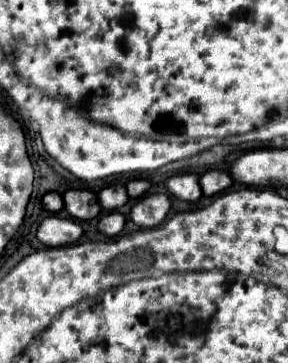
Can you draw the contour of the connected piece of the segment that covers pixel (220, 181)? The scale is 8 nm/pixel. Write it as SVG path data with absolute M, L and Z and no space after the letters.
M208 171L200 177L200 187L206 197L222 193L232 185L232 177L226 171Z

